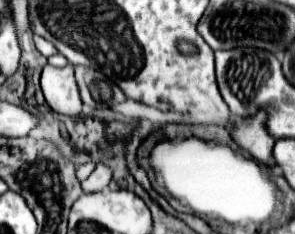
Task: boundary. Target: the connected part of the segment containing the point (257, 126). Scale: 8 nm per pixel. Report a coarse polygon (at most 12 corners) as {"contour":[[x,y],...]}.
{"contour":[[256,112],[232,130],[234,140],[258,162],[272,162],[274,138],[266,132],[266,112]]}

